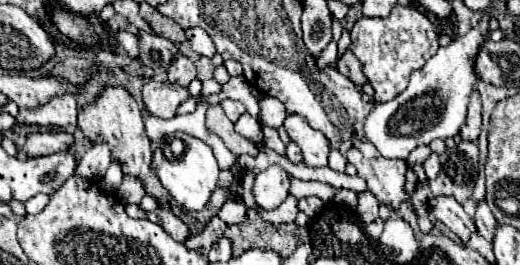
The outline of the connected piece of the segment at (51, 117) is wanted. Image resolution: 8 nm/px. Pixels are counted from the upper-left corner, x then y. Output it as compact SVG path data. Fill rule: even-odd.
M60 95L34 111L20 111L20 125L54 125L64 131L76 131L76 97Z

